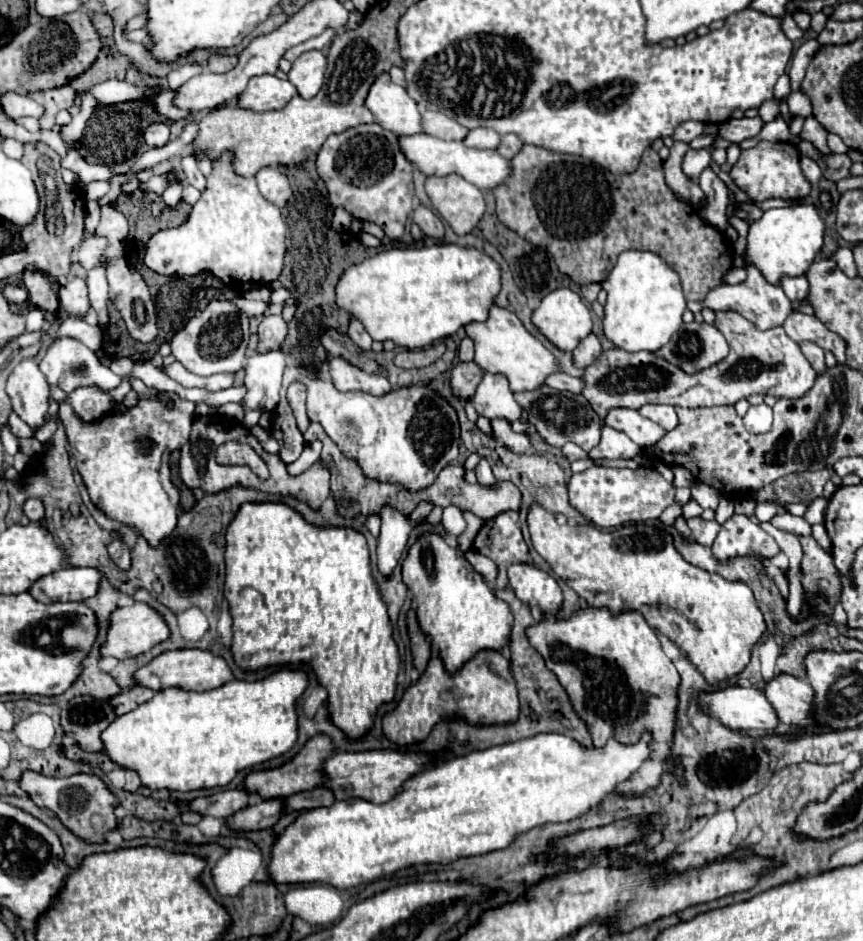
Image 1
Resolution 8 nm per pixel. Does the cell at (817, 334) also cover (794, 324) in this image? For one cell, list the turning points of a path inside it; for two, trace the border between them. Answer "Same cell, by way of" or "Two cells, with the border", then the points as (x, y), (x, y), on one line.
Same cell, by way of (810, 325)

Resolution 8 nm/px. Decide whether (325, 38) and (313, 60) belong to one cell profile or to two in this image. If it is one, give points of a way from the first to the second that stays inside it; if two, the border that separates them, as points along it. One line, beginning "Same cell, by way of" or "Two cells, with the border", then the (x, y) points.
Two cells, with the border (292, 62), (294, 62), (300, 55), (302, 55), (302, 53), (307, 53), (308, 51), (326, 51)

